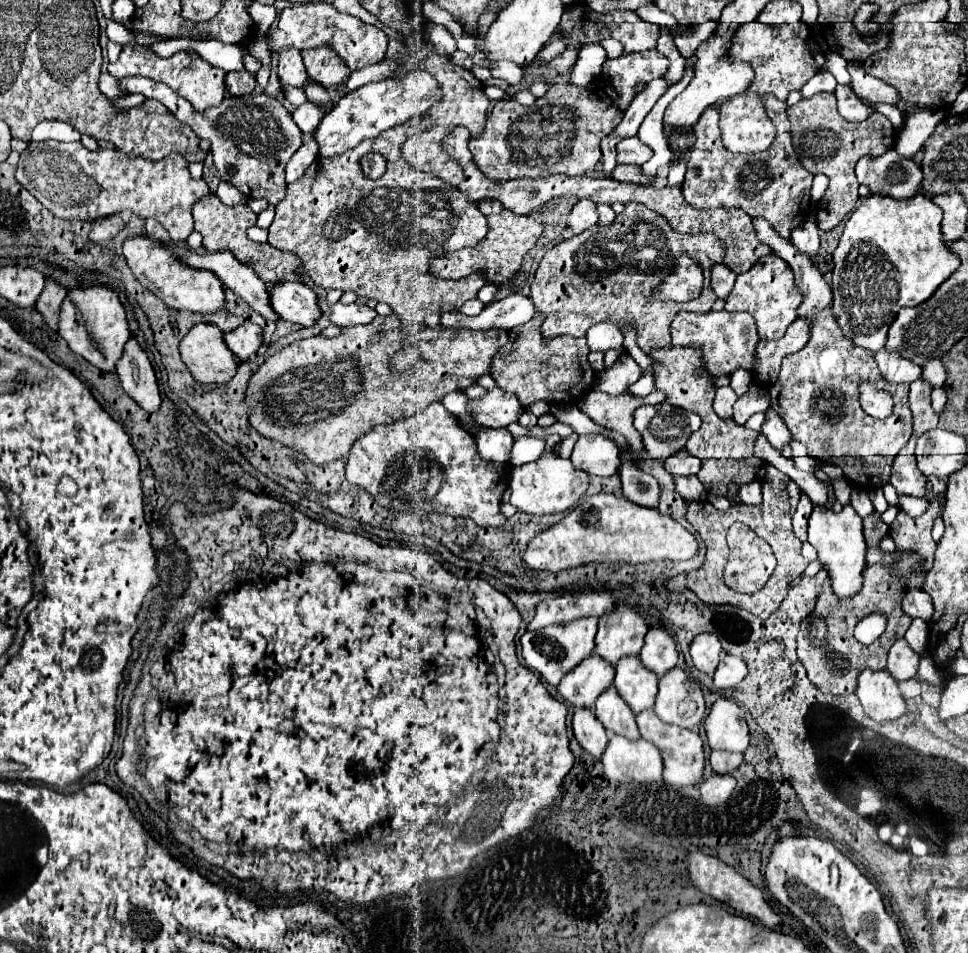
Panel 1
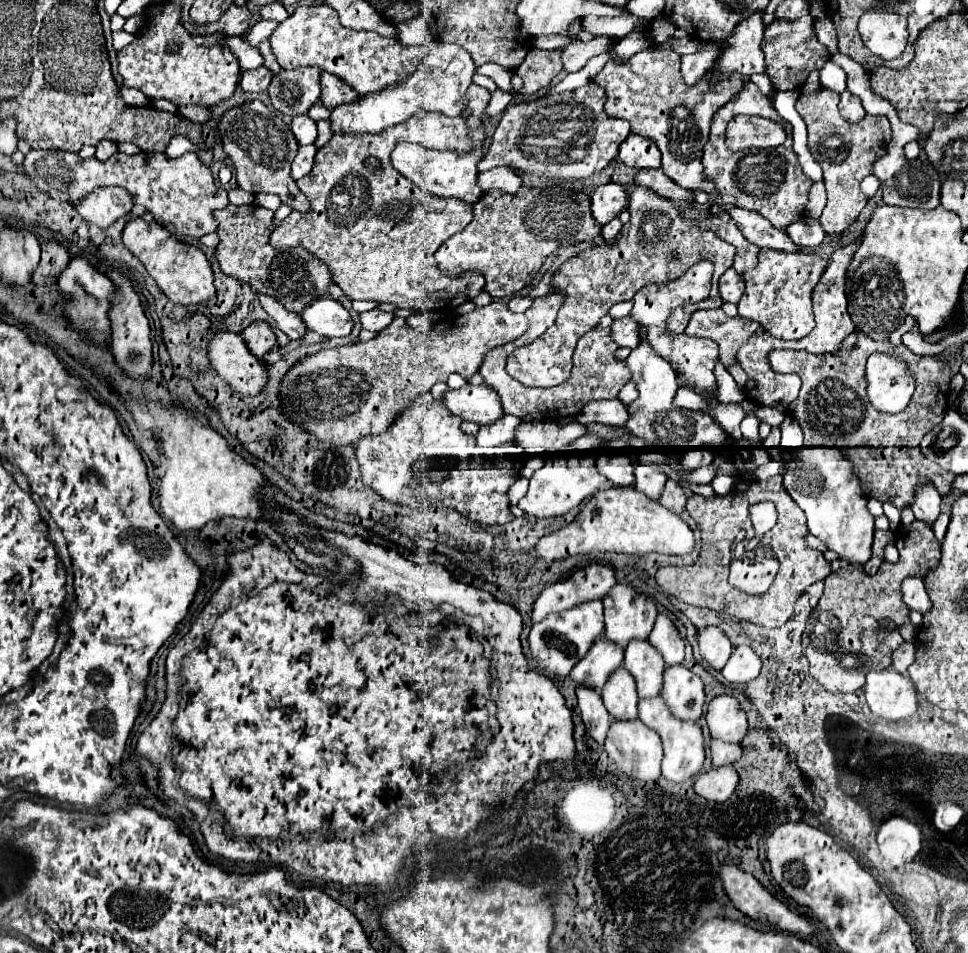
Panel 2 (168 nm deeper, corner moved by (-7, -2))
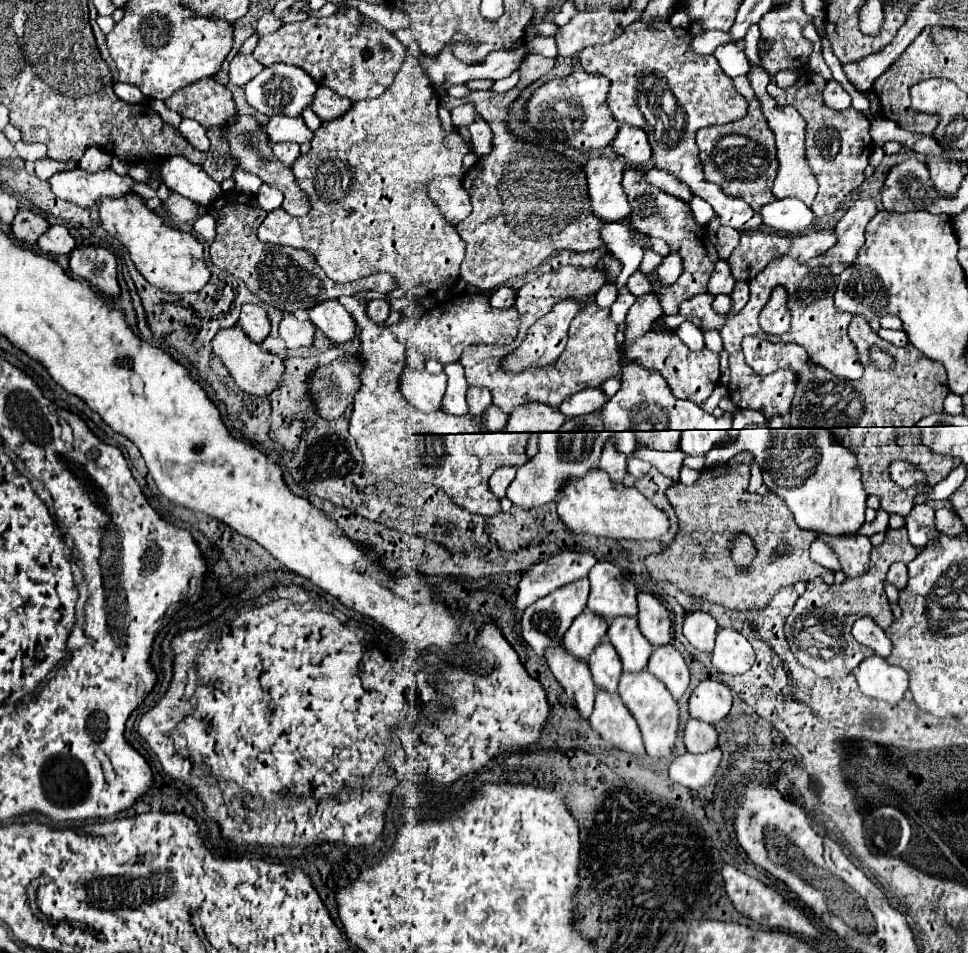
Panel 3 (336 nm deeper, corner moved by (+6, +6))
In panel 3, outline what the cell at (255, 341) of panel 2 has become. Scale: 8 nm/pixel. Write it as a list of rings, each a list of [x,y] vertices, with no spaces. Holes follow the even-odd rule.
[[[245,304],[245,306],[241,308],[239,326],[243,328],[245,334],[249,334],[249,338],[251,338],[255,344],[261,344],[261,342],[267,338],[269,328],[271,328],[265,310],[261,310],[259,306],[253,306],[253,304]]]

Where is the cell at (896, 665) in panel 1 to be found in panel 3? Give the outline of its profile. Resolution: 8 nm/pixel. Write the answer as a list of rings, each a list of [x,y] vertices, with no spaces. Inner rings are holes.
[[[863,616],[853,624],[853,636],[859,644],[873,648],[881,658],[887,658],[893,650],[893,642],[887,638],[885,630],[879,628],[869,616]]]

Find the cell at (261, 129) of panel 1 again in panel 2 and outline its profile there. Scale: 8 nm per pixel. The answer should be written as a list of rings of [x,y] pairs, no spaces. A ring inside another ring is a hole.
[[[254,100],[226,110],[222,118],[216,122],[216,130],[222,138],[226,154],[234,162],[236,180],[242,190],[250,194],[270,192],[280,196],[284,204],[298,212],[310,210],[308,198],[298,190],[294,178],[290,176],[290,164],[294,160],[294,154],[298,152],[298,144],[294,140],[294,134],[290,132],[290,126],[284,122],[282,114],[264,106],[260,100]]]

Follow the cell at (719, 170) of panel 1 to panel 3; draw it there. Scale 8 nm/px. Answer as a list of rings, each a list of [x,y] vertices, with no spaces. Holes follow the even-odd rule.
[[[737,76],[735,80],[735,88],[739,94],[743,94],[743,98],[749,102],[749,110],[747,116],[743,116],[741,120],[723,124],[723,126],[709,126],[697,132],[697,146],[699,146],[699,158],[703,164],[703,172],[705,172],[705,180],[713,182],[717,186],[721,186],[721,190],[727,196],[737,196],[741,200],[745,200],[755,212],[759,212],[765,204],[775,202],[777,198],[773,196],[771,188],[773,188],[773,180],[777,176],[777,150],[775,150],[775,134],[769,128],[769,124],[765,122],[765,116],[761,114],[759,102],[749,86],[749,80],[745,76]],[[737,126],[749,126],[749,130],[743,134],[747,140],[737,148]]]

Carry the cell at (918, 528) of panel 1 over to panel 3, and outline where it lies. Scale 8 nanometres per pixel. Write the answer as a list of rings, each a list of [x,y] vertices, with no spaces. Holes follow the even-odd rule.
[[[887,530],[885,542],[871,550],[871,568],[863,576],[847,578],[841,584],[825,584],[821,578],[811,580],[785,622],[785,636],[799,664],[813,670],[819,678],[841,680],[851,674],[861,660],[873,656],[873,650],[857,644],[851,626],[861,616],[871,616],[883,628],[891,626],[895,618],[883,590],[885,574],[893,562],[911,562],[919,552],[921,548],[911,546],[905,530]]]

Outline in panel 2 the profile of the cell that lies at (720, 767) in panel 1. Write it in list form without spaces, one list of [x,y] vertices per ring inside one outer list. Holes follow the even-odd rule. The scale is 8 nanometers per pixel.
[[[712,738],[710,740],[710,754],[712,754],[712,764],[722,766],[722,764],[732,764],[742,756],[742,748],[732,742],[722,742]]]

